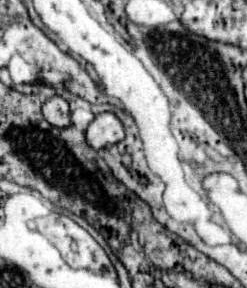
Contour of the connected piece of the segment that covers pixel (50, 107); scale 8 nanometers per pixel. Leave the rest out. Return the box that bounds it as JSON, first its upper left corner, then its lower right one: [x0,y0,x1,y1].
[42,97,70,127]

